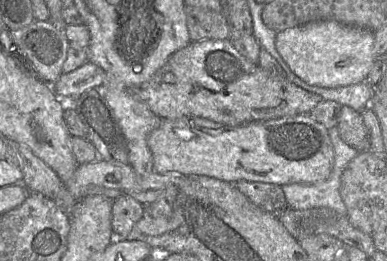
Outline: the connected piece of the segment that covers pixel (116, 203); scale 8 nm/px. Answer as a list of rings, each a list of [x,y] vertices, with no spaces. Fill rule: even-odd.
[[[129,195],[113,199],[111,208],[111,225],[113,234],[126,238],[134,225],[146,214],[146,207]]]

